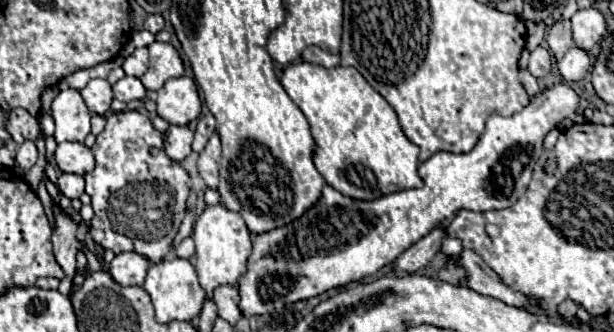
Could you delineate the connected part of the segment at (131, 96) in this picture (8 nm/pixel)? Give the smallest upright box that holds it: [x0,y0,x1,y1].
[111,76,147,102]

